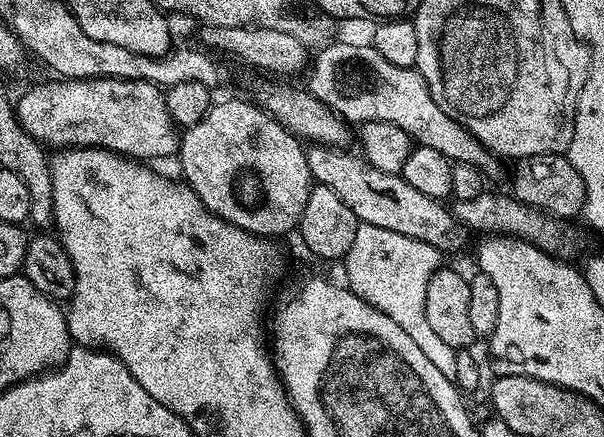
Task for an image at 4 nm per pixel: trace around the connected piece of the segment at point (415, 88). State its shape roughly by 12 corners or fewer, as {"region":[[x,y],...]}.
{"region":[[331,43],[306,90],[348,124],[389,121],[484,176],[500,160],[414,67]]}

